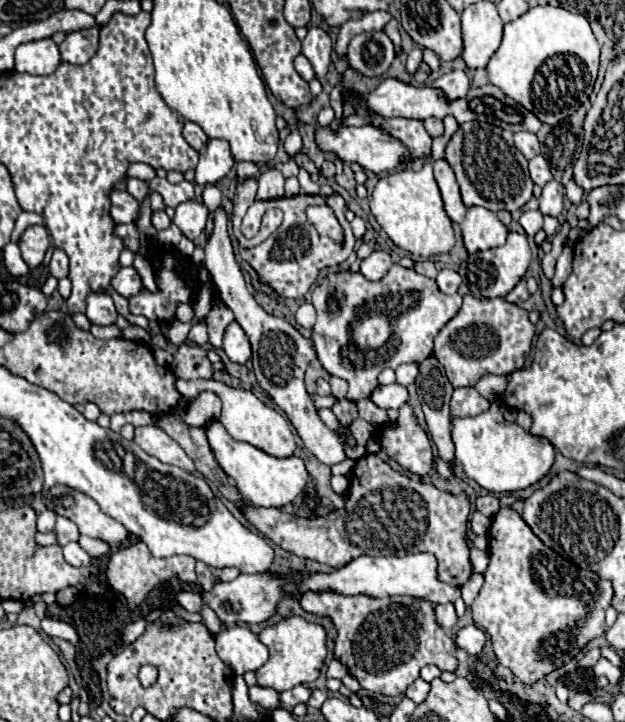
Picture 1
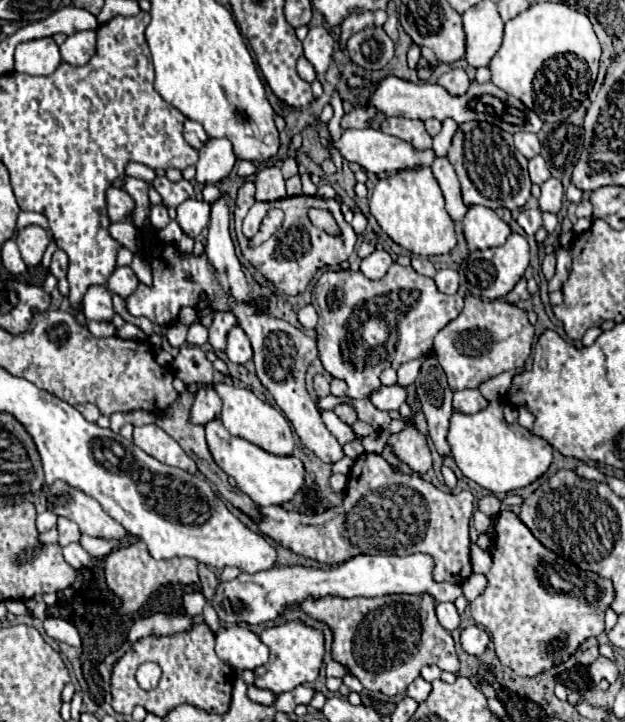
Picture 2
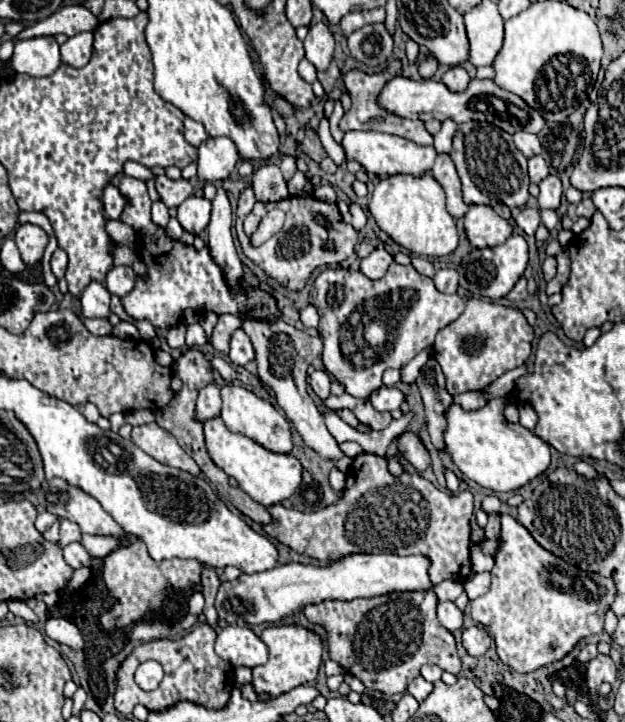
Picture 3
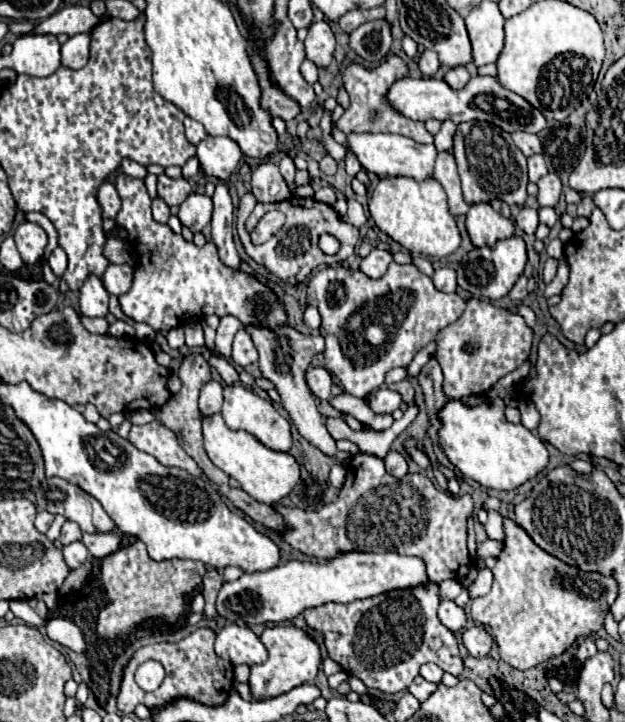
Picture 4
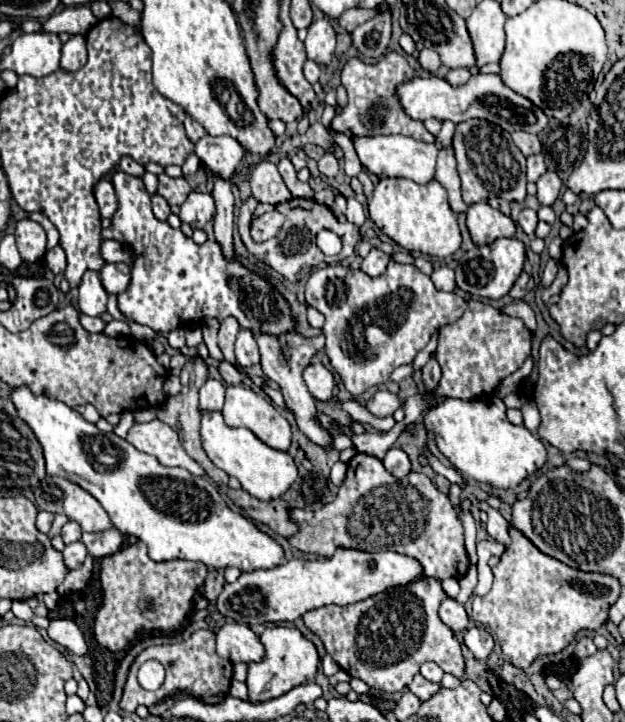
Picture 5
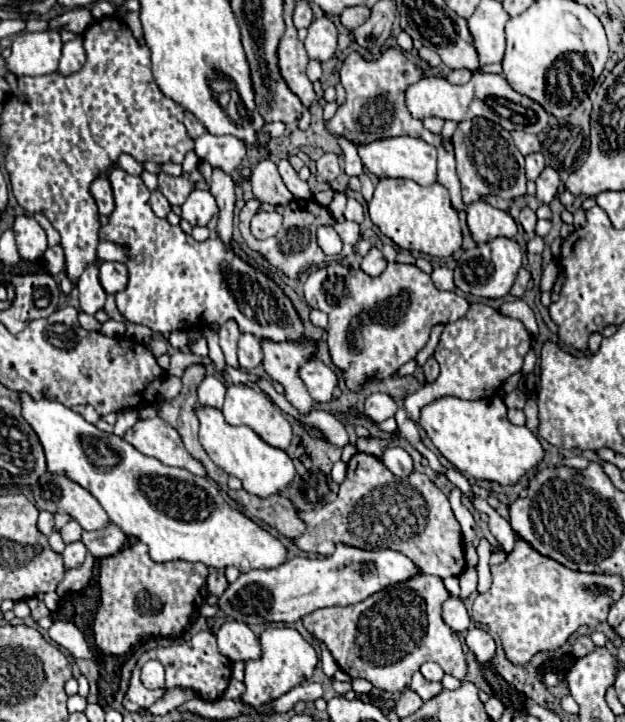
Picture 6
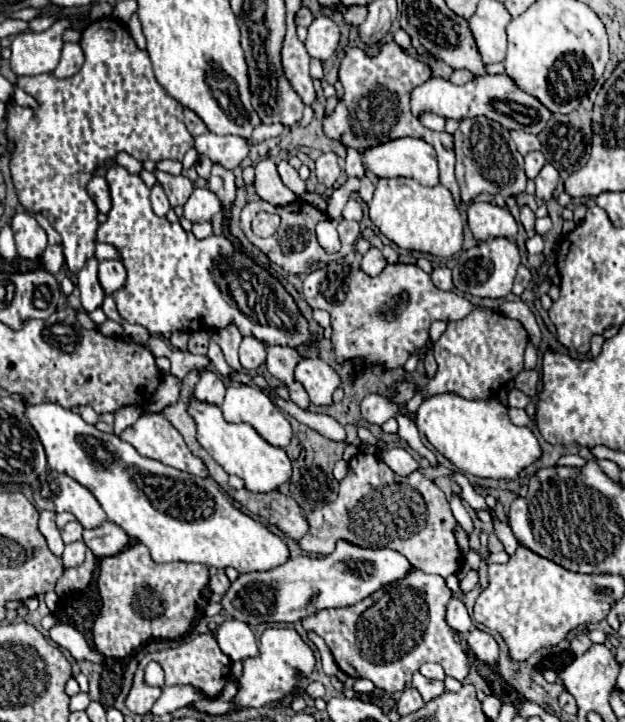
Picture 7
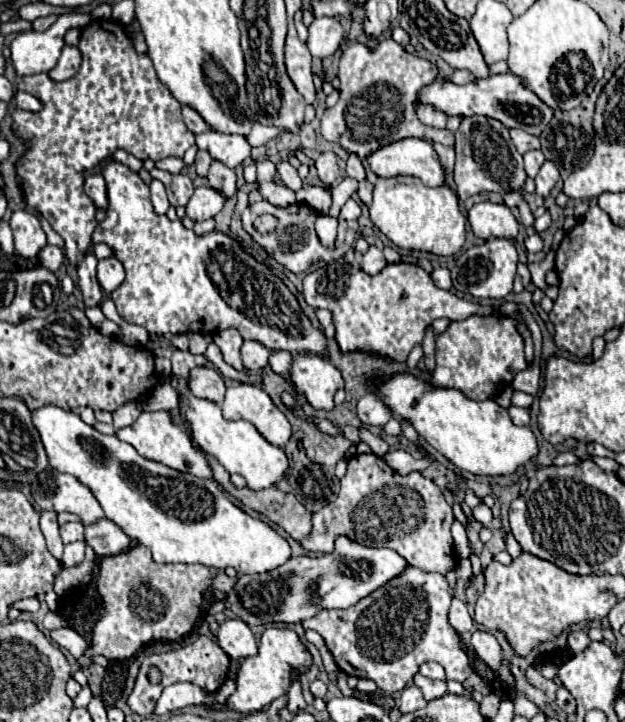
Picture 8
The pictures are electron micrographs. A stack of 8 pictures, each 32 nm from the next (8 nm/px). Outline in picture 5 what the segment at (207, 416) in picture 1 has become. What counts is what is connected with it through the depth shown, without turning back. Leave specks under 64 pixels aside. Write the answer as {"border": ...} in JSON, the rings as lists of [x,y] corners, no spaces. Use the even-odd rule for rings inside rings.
{"border":[[[208,378],[200,388],[200,408],[202,410],[220,410],[224,404],[224,384]]]}

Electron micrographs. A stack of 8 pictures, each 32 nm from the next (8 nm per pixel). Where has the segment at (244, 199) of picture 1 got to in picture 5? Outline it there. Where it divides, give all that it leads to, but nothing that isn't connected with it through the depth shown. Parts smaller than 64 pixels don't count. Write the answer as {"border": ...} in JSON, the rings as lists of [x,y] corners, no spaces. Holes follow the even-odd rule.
{"border":[[[248,198],[244,200],[242,208],[240,208],[240,216],[238,216],[238,230],[240,230],[240,236],[248,248],[248,252],[256,254],[260,260],[264,260],[266,264],[270,264],[274,270],[278,270],[284,278],[288,280],[300,280],[302,276],[306,276],[310,272],[310,268],[326,262],[340,262],[344,260],[346,256],[354,254],[354,246],[358,244],[360,240],[360,232],[358,232],[358,226],[352,224],[352,222],[338,222],[336,216],[332,214],[332,210],[324,204],[318,204],[316,200],[302,200],[302,198],[292,198],[290,202],[284,202],[284,204],[278,204],[276,210],[280,210],[286,220],[284,220],[284,226],[282,230],[278,232],[278,236],[266,240],[266,242],[254,242],[250,232],[248,232],[248,226],[250,226],[250,218],[254,214],[258,206],[258,200],[256,198]],[[322,228],[330,228],[334,230],[340,240],[342,240],[342,252],[338,256],[326,256],[318,246],[316,246],[316,234],[322,230]]]}

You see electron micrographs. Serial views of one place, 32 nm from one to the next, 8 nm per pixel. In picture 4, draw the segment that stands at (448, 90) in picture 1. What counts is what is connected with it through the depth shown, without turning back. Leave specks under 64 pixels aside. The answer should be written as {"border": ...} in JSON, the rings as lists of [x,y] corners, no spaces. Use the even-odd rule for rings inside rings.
{"border":[[[458,66],[458,68],[448,70],[446,76],[444,76],[444,80],[446,80],[452,88],[464,88],[466,82],[470,80],[470,74],[468,74],[468,70],[466,70],[464,66]]]}

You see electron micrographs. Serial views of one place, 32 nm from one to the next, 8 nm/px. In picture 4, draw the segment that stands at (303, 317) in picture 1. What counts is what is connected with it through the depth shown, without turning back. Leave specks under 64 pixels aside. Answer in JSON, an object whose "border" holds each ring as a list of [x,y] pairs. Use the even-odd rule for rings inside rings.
{"border":[[[306,306],[304,310],[304,322],[310,326],[310,328],[320,328],[320,312],[314,308],[314,306]]]}

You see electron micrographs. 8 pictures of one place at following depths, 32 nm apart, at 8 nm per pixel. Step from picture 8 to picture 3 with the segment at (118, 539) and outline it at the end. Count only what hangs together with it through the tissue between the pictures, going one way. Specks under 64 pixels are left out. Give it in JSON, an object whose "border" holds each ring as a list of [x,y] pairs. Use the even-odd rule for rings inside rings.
{"border":[[[82,536],[82,546],[88,550],[94,558],[106,558],[110,552],[118,548],[118,538],[114,536]]]}

